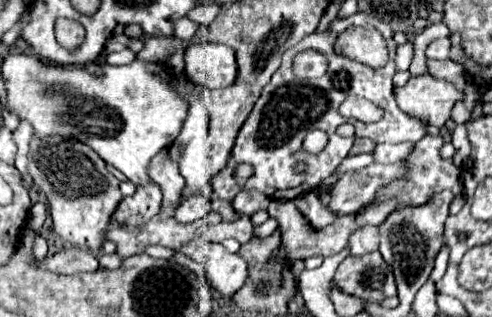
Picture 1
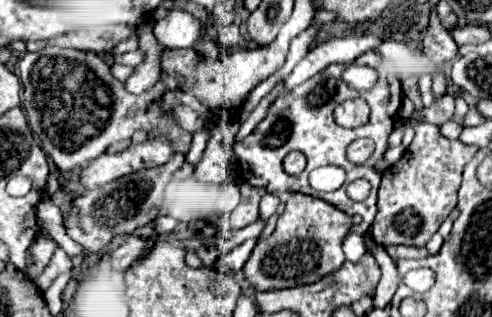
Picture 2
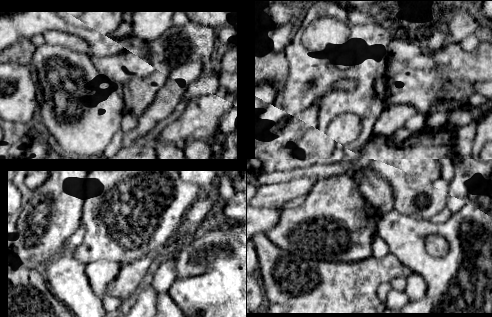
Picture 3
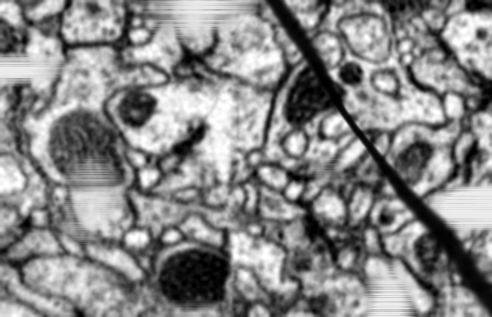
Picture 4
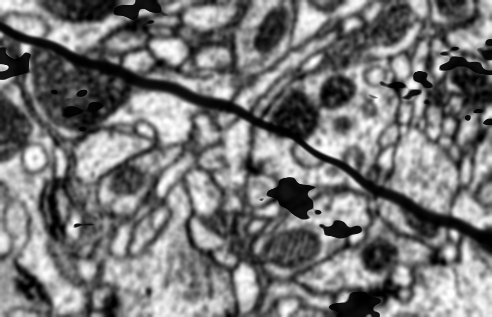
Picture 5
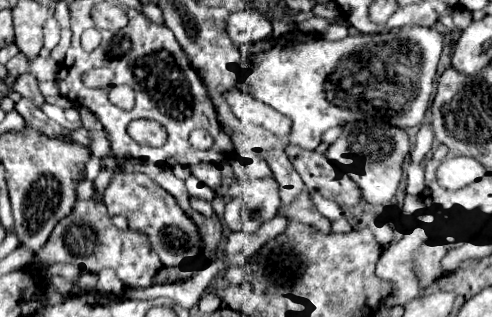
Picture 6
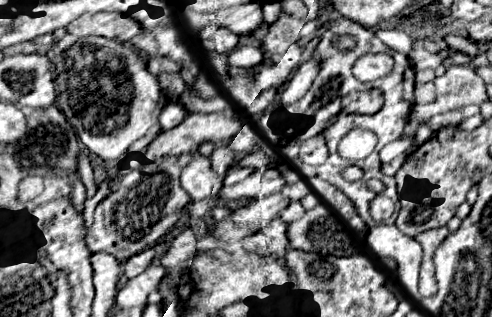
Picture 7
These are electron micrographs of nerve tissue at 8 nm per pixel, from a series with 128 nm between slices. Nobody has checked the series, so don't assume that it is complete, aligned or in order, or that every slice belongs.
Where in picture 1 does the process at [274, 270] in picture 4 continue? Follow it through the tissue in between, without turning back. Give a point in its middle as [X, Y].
[225, 272]

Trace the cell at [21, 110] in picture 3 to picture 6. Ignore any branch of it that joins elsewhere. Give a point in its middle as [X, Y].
[482, 40]

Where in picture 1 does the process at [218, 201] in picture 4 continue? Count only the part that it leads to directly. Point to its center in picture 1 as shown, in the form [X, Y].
[198, 207]

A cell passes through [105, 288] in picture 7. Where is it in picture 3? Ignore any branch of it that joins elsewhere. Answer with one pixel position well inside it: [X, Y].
[102, 273]

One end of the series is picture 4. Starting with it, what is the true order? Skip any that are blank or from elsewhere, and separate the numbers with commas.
4, 1, 6, 5, 2, 7, 3

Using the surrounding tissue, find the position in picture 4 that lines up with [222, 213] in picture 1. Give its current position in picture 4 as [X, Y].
[247, 193]

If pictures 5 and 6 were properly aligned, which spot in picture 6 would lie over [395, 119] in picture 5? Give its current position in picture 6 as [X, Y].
[64, 86]

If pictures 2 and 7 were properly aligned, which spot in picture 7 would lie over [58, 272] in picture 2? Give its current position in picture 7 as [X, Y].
[84, 276]

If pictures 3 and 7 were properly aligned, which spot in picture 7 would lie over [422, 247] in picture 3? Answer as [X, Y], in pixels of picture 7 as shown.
[415, 261]

